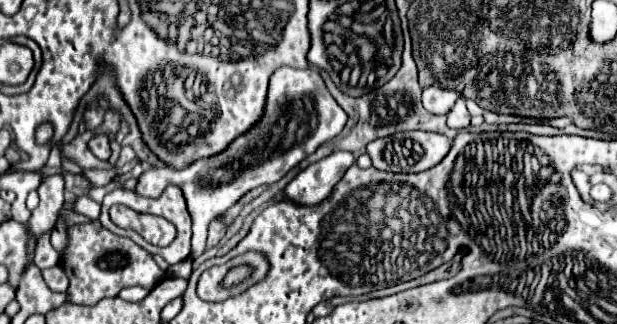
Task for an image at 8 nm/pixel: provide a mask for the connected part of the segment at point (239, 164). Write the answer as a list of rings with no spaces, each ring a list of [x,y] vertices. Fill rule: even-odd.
[[[281,66],[271,74],[267,104],[259,122],[239,138],[235,138],[223,152],[191,162],[189,166],[175,170],[171,166],[151,168],[141,174],[135,190],[143,196],[159,196],[169,184],[177,184],[187,200],[189,214],[193,218],[193,252],[195,258],[205,250],[207,226],[229,210],[245,192],[261,184],[273,184],[283,178],[299,160],[307,158],[315,148],[340,134],[348,116],[333,100],[325,88],[317,68],[303,70]]]

